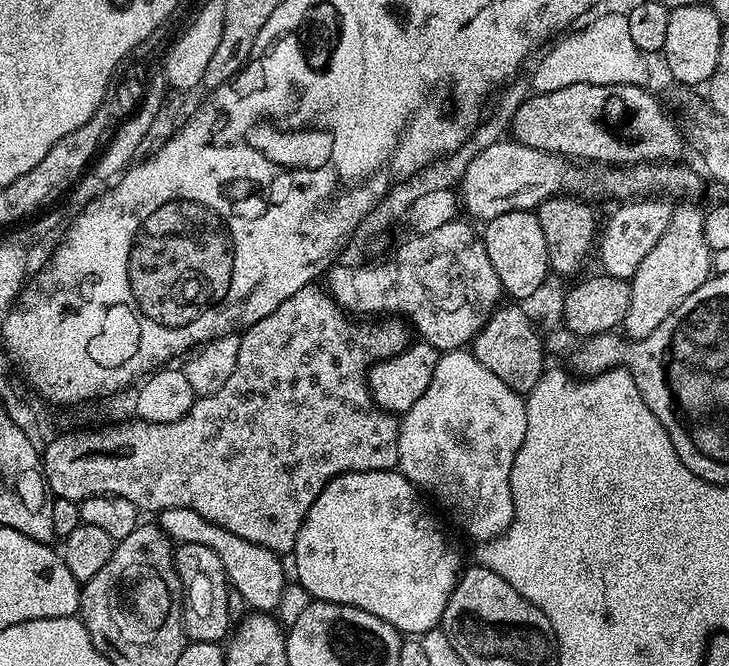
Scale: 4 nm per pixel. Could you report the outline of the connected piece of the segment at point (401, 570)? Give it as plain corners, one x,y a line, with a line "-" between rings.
389,470
387,472
347,472
341,476
335,476
327,486
314,498
314,506
306,514
302,522
302,530
296,539
294,557
296,556
296,576
295,583
300,584
308,591
312,600
325,600
335,604
345,604
358,610
366,610
366,614
374,614
374,618
382,618
390,626
394,626
396,631
416,638
428,632
431,628
437,627
446,610
446,602
450,602
450,594
454,590
456,581
460,579
462,563
460,556
452,549
450,541
444,537
442,529
436,525
436,520
424,509
421,493
416,485
411,484
399,470

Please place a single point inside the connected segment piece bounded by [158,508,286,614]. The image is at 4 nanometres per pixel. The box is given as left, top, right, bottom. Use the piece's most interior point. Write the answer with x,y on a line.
258,574

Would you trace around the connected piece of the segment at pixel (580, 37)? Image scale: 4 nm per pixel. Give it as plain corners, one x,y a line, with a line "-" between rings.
623,11
608,12
597,20
591,20
587,21
589,24
585,28
577,27
572,30
577,32
569,31
551,45
553,48
541,58
540,65
532,76
533,93
562,90
562,86
574,86
574,82
641,86
649,83
647,81
649,57
640,52
638,46
634,46
627,15

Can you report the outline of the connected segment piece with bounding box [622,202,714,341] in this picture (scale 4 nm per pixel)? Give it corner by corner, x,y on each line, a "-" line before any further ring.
680,202
670,214
670,226
662,238
658,238
650,254
642,258
638,270
630,281
630,306
626,309
626,318
622,332
629,341
646,338
646,334
654,334
658,326
672,311
680,305
698,286
702,286
713,275
713,250
706,242
703,207
692,204
696,202

